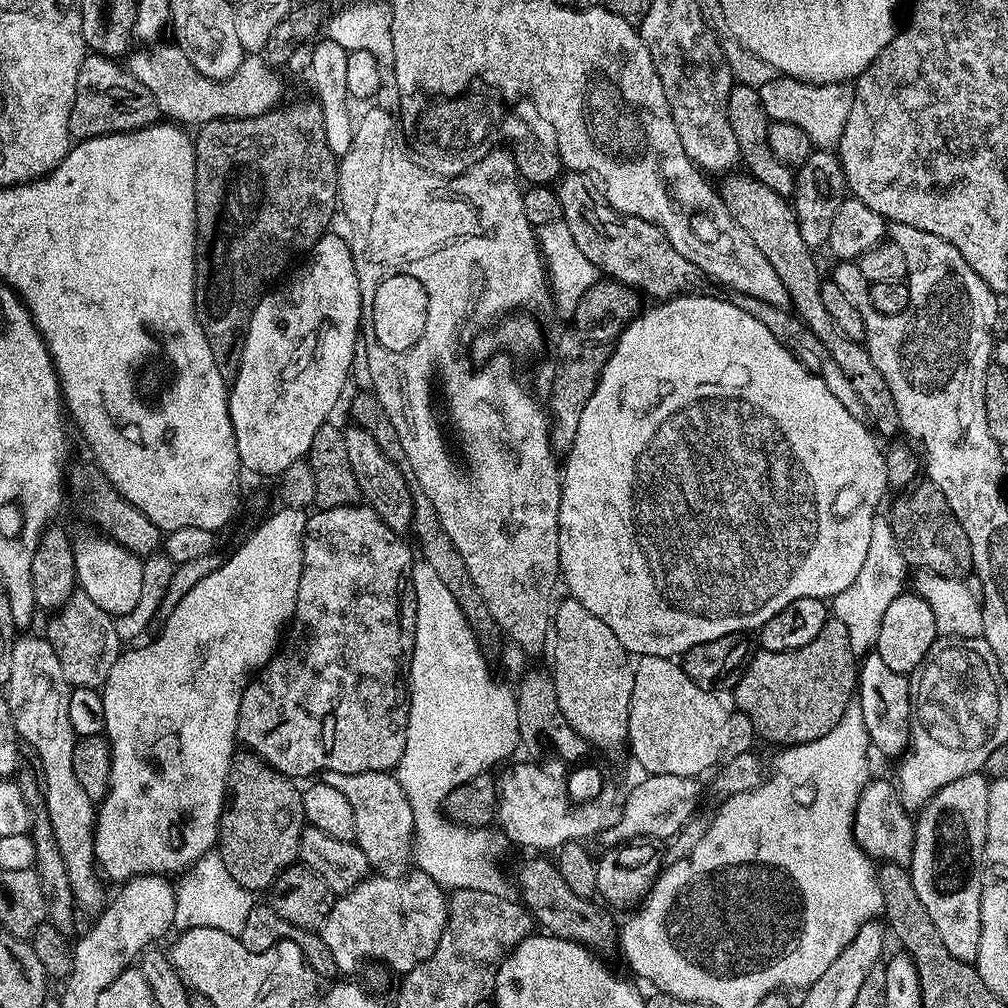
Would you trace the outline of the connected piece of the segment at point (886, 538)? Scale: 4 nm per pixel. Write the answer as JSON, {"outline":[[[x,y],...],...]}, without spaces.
{"outline":[[[882,512],[874,516],[870,526],[870,541],[866,561],[858,572],[858,577],[847,589],[833,597],[830,608],[835,619],[845,623],[850,635],[850,646],[857,656],[867,655],[875,647],[878,629],[882,624],[887,607],[905,591],[906,574],[909,567],[893,534],[889,517]]]}

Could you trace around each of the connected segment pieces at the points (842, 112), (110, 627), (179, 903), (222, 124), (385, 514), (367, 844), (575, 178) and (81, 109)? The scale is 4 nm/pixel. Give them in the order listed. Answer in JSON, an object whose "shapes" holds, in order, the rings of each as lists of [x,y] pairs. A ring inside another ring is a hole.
{"shapes":[[[[778,74],[760,89],[762,106],[772,120],[794,122],[794,126],[806,130],[813,145],[820,150],[832,150],[839,145],[842,130],[846,130],[846,118],[854,102],[853,85],[848,82],[839,84],[807,84],[804,80],[795,80],[793,76]]],[[[83,590],[73,592],[67,604],[61,606],[56,616],[48,624],[46,639],[54,646],[58,654],[58,662],[62,662],[62,674],[66,674],[69,685],[78,688],[95,688],[103,685],[104,679],[110,674],[110,666],[114,666],[122,651],[122,641],[116,629],[116,621],[110,613],[102,610]]],[[[213,850],[206,853],[202,858],[198,858],[198,862],[193,864],[191,868],[183,873],[184,881],[178,884],[176,891],[176,918],[175,923],[181,929],[186,928],[213,928],[214,930],[222,930],[223,932],[231,932],[238,934],[238,926],[240,922],[246,922],[250,910],[254,903],[253,893],[249,889],[243,888],[242,885],[234,886],[234,882],[230,882],[231,876],[226,876],[226,869],[222,866],[228,866],[225,861],[218,864],[219,851]],[[218,888],[220,894],[226,894],[224,898],[236,898],[238,912],[234,908],[226,908],[226,904],[218,904],[216,896],[218,896]]],[[[309,98],[309,100],[296,100],[293,104],[287,104],[287,102],[284,102],[277,107],[271,108],[266,114],[258,114],[254,118],[242,118],[241,120],[215,120],[214,122],[203,125],[203,127],[201,127],[197,132],[200,133],[195,133],[194,136],[194,143],[196,146],[196,319],[199,320],[204,333],[208,335],[210,346],[216,349],[216,361],[220,364],[221,372],[224,373],[225,377],[231,378],[236,375],[236,371],[240,365],[240,355],[244,349],[242,334],[248,331],[248,323],[252,317],[252,312],[256,308],[257,300],[264,295],[266,289],[273,283],[271,280],[287,266],[288,259],[290,259],[295,252],[301,252],[301,254],[304,254],[311,250],[311,248],[313,248],[318,242],[318,238],[324,235],[326,229],[331,225],[328,223],[332,220],[332,211],[337,211],[338,208],[338,157],[331,152],[327,145],[326,134],[323,132],[322,110],[320,109],[319,101],[315,98]]],[[[351,427],[344,428],[346,454],[350,457],[354,478],[358,478],[363,503],[374,509],[378,518],[382,518],[382,522],[386,522],[386,526],[390,526],[395,532],[407,533],[412,527],[412,513],[414,511],[412,492],[414,493],[414,488],[405,469],[381,450],[378,442],[365,428]]],[[[391,771],[357,772],[349,784],[346,784],[348,800],[354,806],[354,826],[356,834],[354,843],[366,854],[369,865],[376,870],[396,870],[399,864],[409,863],[413,855],[414,810],[402,790],[400,781]]],[[[568,170],[559,177],[555,190],[562,202],[562,218],[566,226],[570,226],[578,250],[582,250],[582,254],[586,254],[605,277],[634,287],[645,297],[656,296],[652,298],[660,302],[677,294],[712,294],[717,291],[716,281],[698,270],[694,262],[682,258],[682,254],[670,246],[670,238],[666,238],[658,224],[626,217],[607,202],[596,204],[592,184],[594,180],[589,173]]],[[[85,55],[82,66],[78,70],[78,86],[74,86],[74,106],[70,106],[70,122],[68,135],[73,141],[89,140],[95,136],[109,136],[111,132],[133,132],[157,123],[162,113],[158,102],[154,102],[154,94],[128,73],[123,63],[106,56]]]]}

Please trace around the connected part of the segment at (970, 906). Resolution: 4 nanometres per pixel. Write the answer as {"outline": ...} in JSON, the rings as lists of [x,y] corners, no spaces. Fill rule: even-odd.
{"outline":[[[983,771],[971,772],[962,778],[958,778],[954,782],[950,782],[946,786],[942,786],[942,790],[938,790],[931,796],[927,804],[919,809],[918,815],[915,817],[916,841],[912,847],[912,863],[910,871],[912,881],[914,882],[914,890],[918,890],[918,898],[922,898],[922,906],[926,906],[926,910],[930,914],[930,922],[934,922],[934,927],[938,929],[938,934],[942,934],[942,942],[946,942],[946,950],[950,950],[950,954],[954,954],[954,958],[959,960],[975,961],[978,954],[978,942],[982,938],[982,910],[980,903],[982,902],[982,879],[979,875],[972,876],[972,871],[977,871],[977,862],[983,861],[984,843],[986,842],[986,822],[988,821],[988,786],[990,780]]]}

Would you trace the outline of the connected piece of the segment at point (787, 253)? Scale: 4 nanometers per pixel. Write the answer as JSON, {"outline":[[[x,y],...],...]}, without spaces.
{"outline":[[[747,174],[736,175],[725,175],[724,185],[719,185],[718,188],[732,221],[742,230],[746,230],[750,242],[754,242],[754,246],[758,246],[758,250],[766,254],[766,259],[770,261],[770,266],[774,266],[778,278],[782,278],[782,286],[786,286],[795,315],[799,316],[802,323],[819,338],[822,346],[826,346],[834,362],[842,366],[842,374],[850,378],[854,390],[858,390],[858,398],[862,398],[865,413],[869,417],[873,416],[870,424],[875,435],[883,438],[892,436],[895,432],[899,433],[900,419],[894,406],[894,394],[890,394],[890,386],[886,386],[882,370],[874,366],[874,358],[870,358],[867,347],[861,341],[851,340],[840,333],[838,326],[834,326],[834,318],[830,318],[830,314],[826,314],[826,306],[822,306],[820,268],[812,257],[815,256],[813,249],[809,248],[806,242],[802,242],[802,230],[798,230],[796,214],[791,203],[785,197],[776,194],[770,186],[764,186],[755,177]]]}

